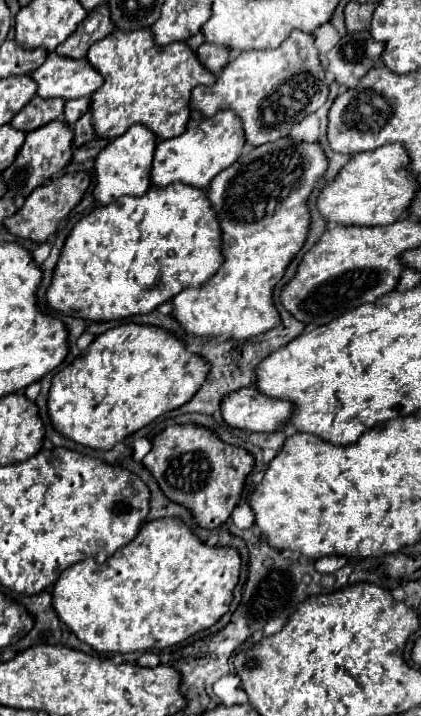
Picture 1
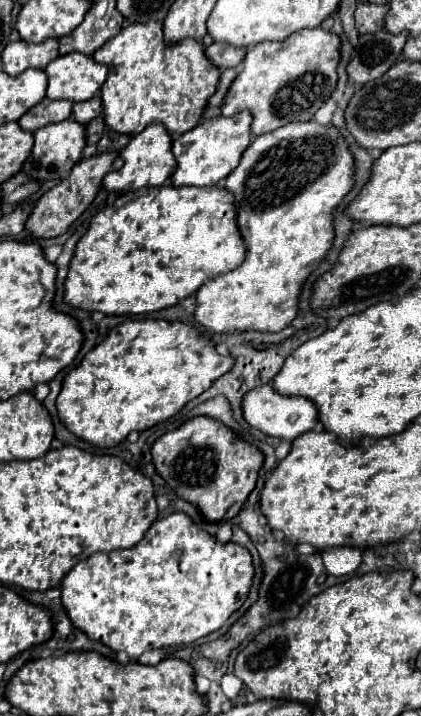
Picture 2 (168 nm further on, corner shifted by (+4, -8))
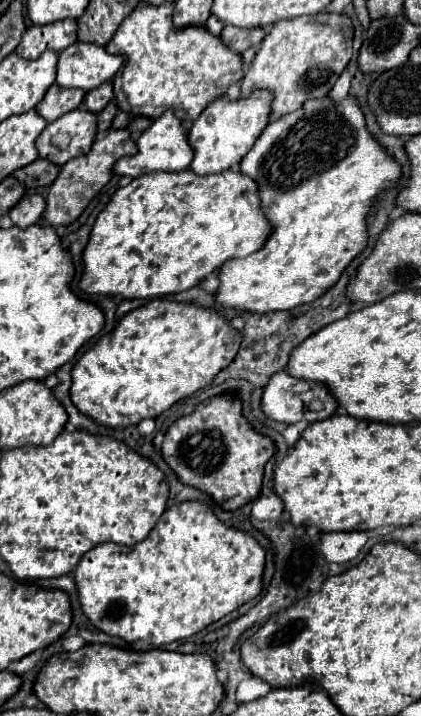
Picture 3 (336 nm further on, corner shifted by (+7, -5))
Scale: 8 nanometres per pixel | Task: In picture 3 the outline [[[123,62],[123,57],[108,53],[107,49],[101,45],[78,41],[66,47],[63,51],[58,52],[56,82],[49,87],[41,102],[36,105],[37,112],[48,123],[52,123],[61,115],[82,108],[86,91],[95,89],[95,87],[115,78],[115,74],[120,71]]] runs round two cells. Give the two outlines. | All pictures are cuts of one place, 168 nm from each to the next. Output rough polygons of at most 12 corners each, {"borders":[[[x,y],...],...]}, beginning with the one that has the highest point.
{"borders":[[[78,41],[58,52],[56,82],[86,92],[115,78],[123,57]],[[53,83],[37,112],[48,123],[82,108],[86,92]]]}

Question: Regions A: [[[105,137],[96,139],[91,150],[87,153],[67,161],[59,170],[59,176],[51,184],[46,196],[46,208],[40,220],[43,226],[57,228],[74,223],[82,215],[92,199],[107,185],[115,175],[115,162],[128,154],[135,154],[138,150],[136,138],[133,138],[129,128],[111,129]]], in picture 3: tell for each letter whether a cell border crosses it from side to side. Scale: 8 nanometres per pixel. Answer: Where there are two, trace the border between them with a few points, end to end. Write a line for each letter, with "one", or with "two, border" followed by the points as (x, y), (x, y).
A: one

